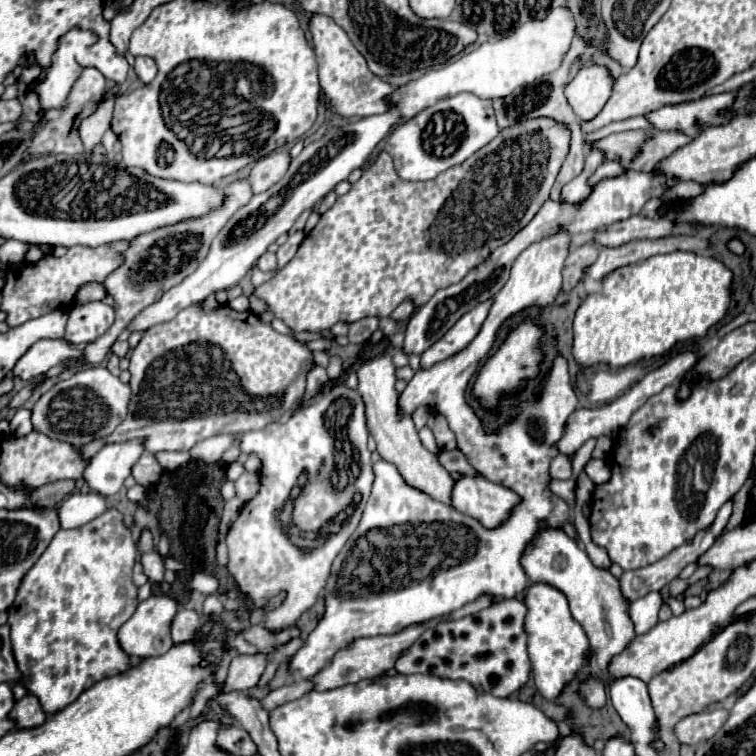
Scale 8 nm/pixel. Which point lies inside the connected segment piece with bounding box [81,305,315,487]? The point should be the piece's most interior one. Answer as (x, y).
(201, 374)

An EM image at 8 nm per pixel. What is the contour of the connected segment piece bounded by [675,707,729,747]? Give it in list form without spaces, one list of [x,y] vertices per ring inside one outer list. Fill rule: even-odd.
[[[719,707],[715,711],[703,711],[703,713],[695,713],[695,715],[681,719],[675,727],[679,743],[695,747],[701,741],[707,741],[709,737],[713,737],[721,729],[727,715],[729,715],[729,711]]]

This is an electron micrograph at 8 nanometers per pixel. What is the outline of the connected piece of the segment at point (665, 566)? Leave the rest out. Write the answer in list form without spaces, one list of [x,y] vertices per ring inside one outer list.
[[[733,499],[727,501],[727,505],[723,505],[723,509],[719,509],[715,521],[711,523],[711,529],[703,529],[703,533],[695,533],[695,537],[693,537],[691,541],[687,541],[687,543],[683,543],[681,547],[673,549],[667,557],[663,557],[661,561],[657,561],[657,563],[653,563],[653,565],[647,565],[647,567],[641,567],[641,569],[635,569],[635,571],[625,571],[625,573],[621,575],[621,579],[619,579],[619,581],[621,581],[623,597],[635,601],[635,599],[639,599],[639,597],[643,597],[643,595],[647,595],[647,593],[651,593],[651,591],[661,591],[665,585],[669,585],[689,563],[693,563],[699,555],[703,555],[703,553],[715,543],[715,539],[717,539],[717,537],[723,533],[723,529],[727,527],[731,515],[733,515]]]

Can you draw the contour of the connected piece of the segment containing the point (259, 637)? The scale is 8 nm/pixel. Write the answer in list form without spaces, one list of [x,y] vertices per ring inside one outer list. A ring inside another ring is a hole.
[[[249,625],[249,629],[243,629],[233,637],[233,647],[237,653],[273,653],[277,645],[297,635],[297,627],[289,627],[281,633],[269,633],[261,625]]]

